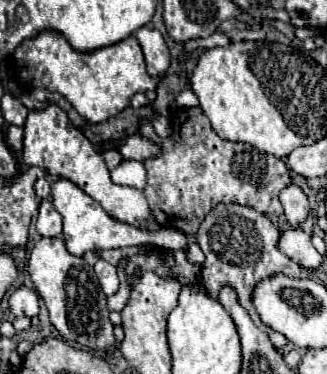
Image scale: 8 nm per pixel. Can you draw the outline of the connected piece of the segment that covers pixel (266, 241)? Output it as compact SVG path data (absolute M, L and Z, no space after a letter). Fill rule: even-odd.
M220 203L202 221L202 225L196 233L196 243L200 245L200 249L206 255L206 263L202 265L202 279L200 279L200 285L204 287L204 291L212 299L216 299L218 289L222 285L232 285L238 291L238 299L244 305L244 309L250 313L254 323L270 335L270 341L278 349L282 349L282 347L286 347L288 339L282 333L274 331L272 327L266 327L258 319L258 311L254 311L254 303L252 303L252 291L258 281L270 277L272 273L284 273L288 277L300 277L300 273L302 273L302 269L294 261L290 261L284 253L278 251L278 247L276 247L278 237L280 237L280 231L272 225L272 221L264 213L258 213L252 207L242 207L236 203L234 205ZM250 221L252 221L252 263L250 263L250 251L248 251L248 247L250 247L250 239L248 239L250 237Z

